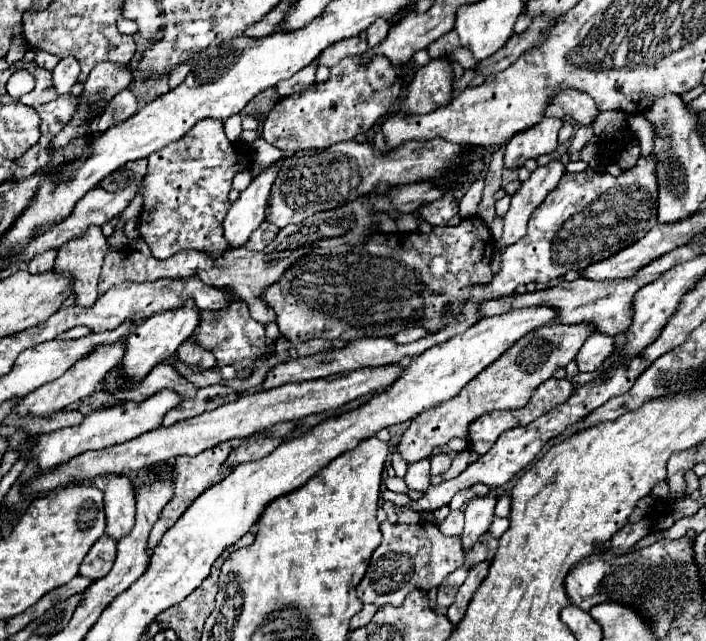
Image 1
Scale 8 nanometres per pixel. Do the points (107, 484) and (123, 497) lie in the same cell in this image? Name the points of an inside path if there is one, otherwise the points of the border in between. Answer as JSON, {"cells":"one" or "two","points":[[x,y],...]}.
{"cells":"one","points":[[115,489]]}

